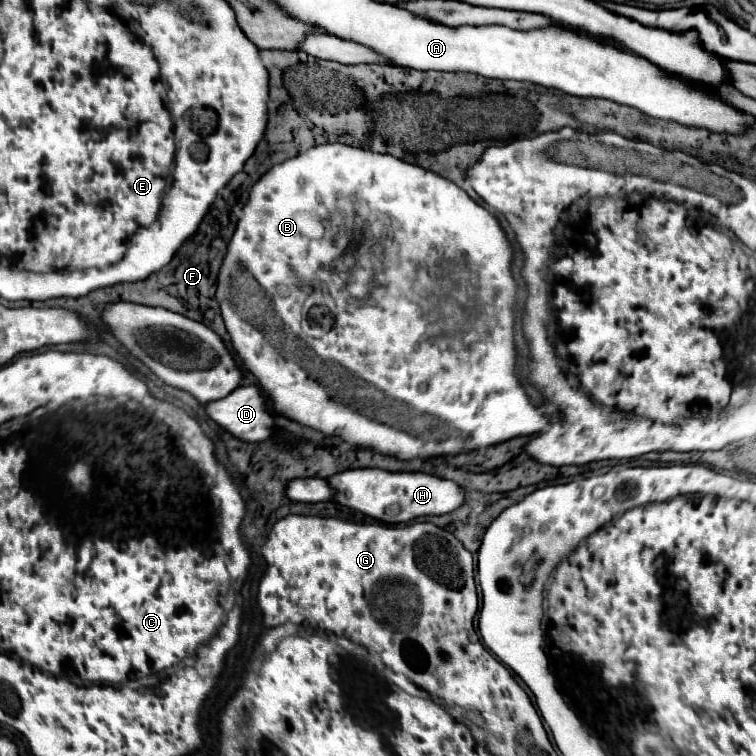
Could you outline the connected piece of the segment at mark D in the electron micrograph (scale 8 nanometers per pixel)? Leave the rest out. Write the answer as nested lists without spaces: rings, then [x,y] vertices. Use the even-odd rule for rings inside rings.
[[[241,386],[237,392],[231,392],[225,400],[205,404],[205,410],[209,418],[213,418],[221,428],[231,432],[233,436],[245,440],[245,442],[265,442],[271,440],[275,430],[275,414],[269,410],[265,396],[257,386]]]

